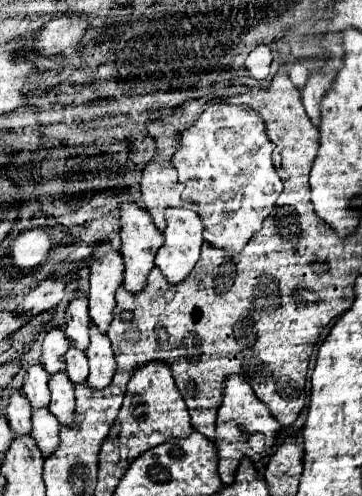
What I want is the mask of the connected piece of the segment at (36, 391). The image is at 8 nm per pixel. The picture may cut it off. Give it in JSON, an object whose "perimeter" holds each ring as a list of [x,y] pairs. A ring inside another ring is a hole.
{"perimeter":[[[42,363],[28,365],[28,379],[24,379],[22,393],[28,397],[32,407],[48,407],[48,403],[50,403],[48,373]]]}

